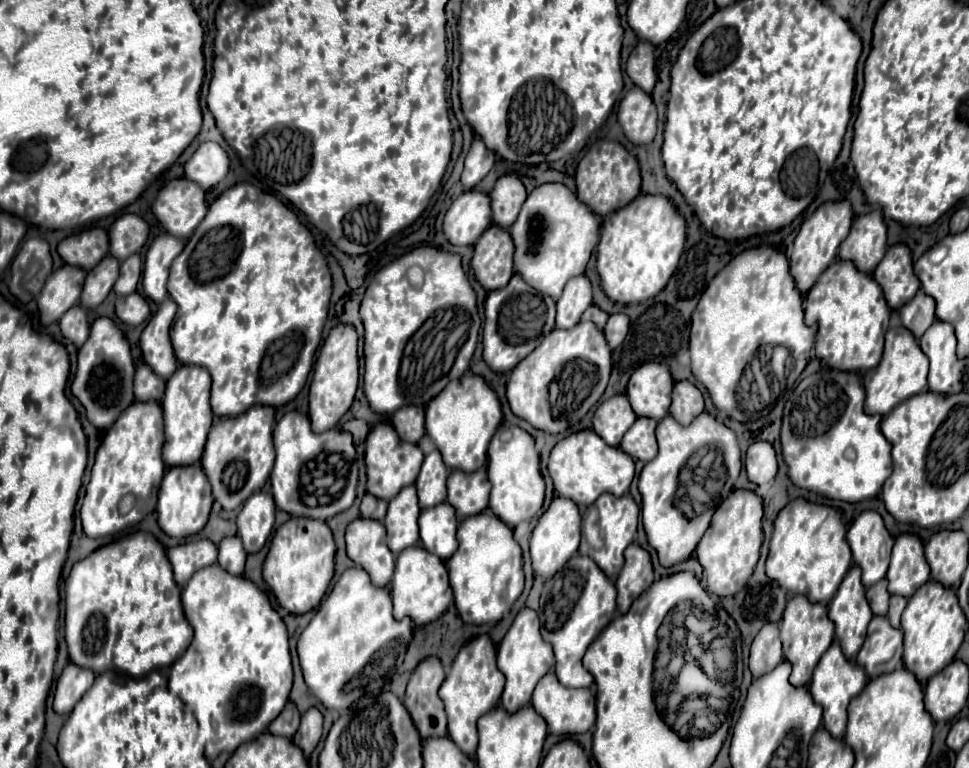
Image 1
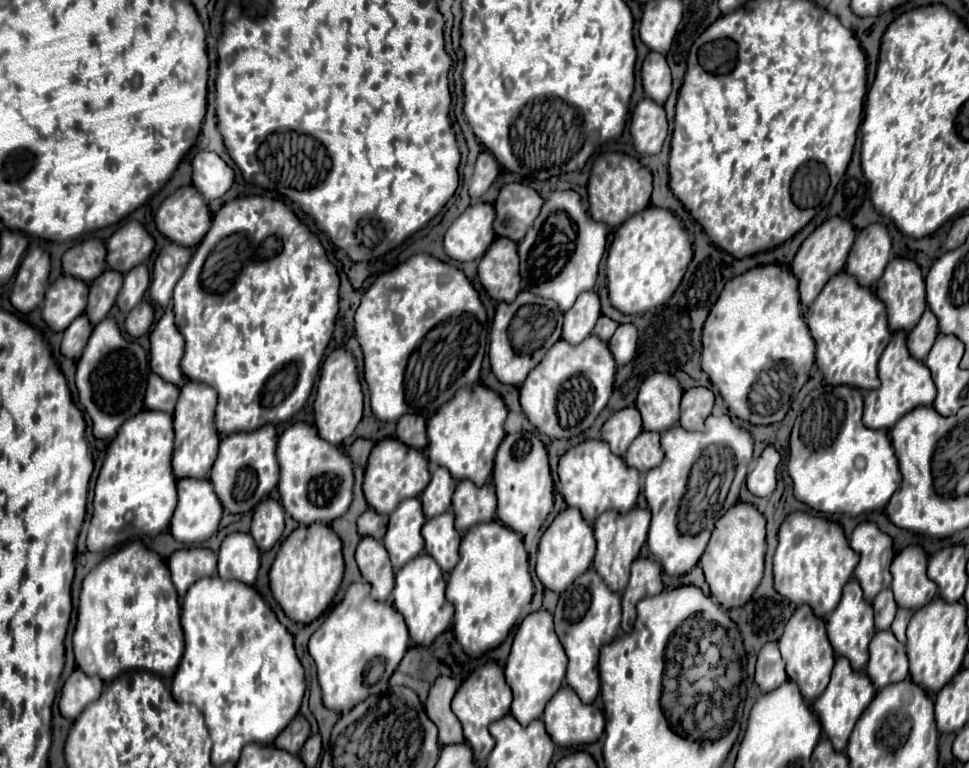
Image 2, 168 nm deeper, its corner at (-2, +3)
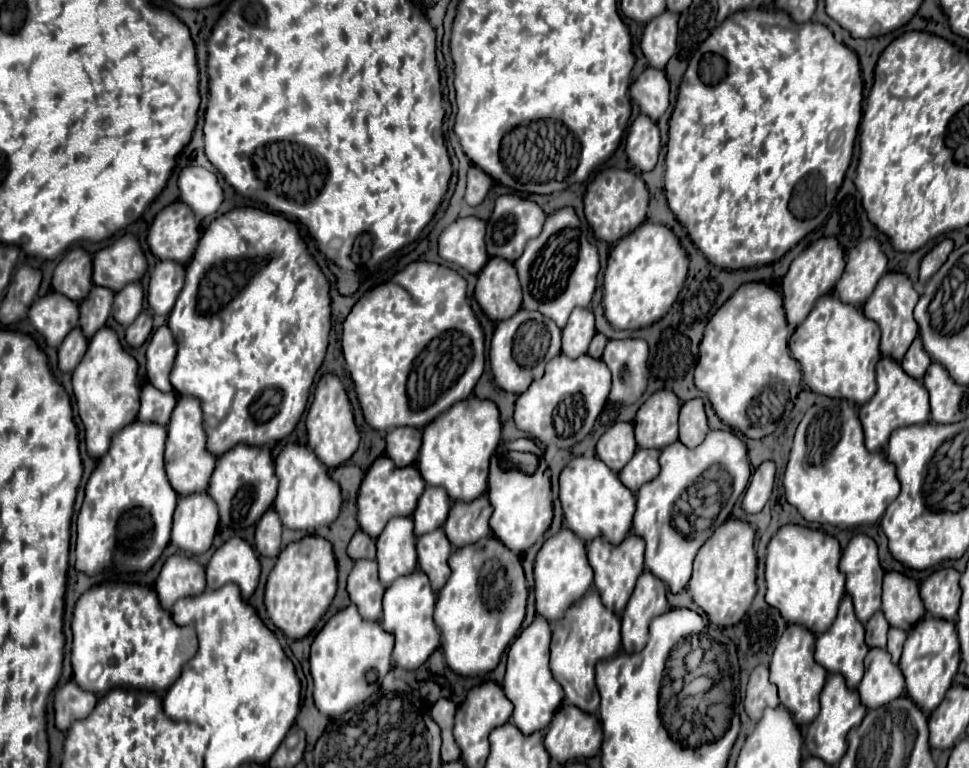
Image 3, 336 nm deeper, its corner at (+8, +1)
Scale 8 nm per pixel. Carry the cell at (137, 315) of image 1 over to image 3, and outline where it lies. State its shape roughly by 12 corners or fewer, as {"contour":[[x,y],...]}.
{"contour":[[143,312],[125,332],[127,344],[143,346],[153,332],[153,318]]}

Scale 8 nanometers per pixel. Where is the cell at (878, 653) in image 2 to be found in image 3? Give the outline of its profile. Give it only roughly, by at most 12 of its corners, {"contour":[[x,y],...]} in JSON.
{"contour":[[869,650],[857,692],[869,710],[905,692],[887,650]]}

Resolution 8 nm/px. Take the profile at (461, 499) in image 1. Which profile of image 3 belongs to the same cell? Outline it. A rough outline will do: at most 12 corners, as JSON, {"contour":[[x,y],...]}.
{"contour":[[487,496],[455,502],[443,526],[453,548],[491,534]]}

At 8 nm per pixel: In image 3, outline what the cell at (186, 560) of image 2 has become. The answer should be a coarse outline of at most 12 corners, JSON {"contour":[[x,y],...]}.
{"contour":[[171,556],[155,582],[163,610],[199,596],[205,568]]}

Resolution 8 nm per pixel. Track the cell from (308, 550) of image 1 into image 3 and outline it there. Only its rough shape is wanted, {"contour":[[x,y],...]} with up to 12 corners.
{"contour":[[321,536],[289,544],[265,588],[273,624],[305,638],[331,606],[337,564]]}

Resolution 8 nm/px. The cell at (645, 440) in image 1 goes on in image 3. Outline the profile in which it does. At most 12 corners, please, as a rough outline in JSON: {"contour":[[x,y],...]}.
{"contour":[[637,450],[619,480],[633,492],[659,474],[659,452]]}

